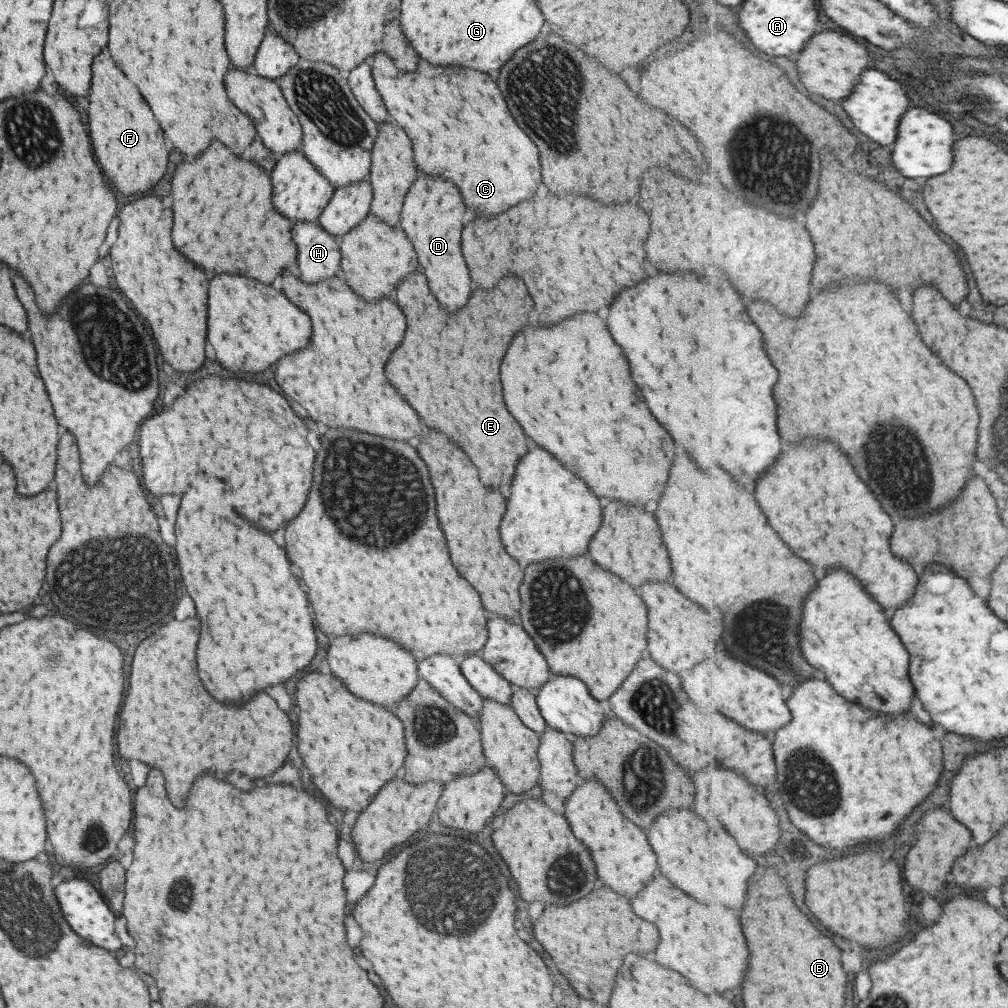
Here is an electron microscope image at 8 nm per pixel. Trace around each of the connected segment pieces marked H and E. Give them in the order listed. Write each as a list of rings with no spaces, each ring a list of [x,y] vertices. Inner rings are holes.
[[[295,222],[292,238],[298,248],[297,262],[300,278],[316,284],[336,276],[341,264],[341,249],[338,238],[326,232],[315,222]]]
[[[416,270],[396,288],[396,302],[408,320],[408,328],[404,342],[392,356],[394,362],[388,360],[388,382],[416,408],[428,428],[437,429],[464,448],[478,466],[480,480],[486,486],[496,490],[510,486],[516,464],[528,452],[528,442],[502,400],[498,366],[506,356],[504,350],[508,350],[508,342],[500,342],[500,338],[510,338],[512,342],[512,334],[520,334],[520,330],[528,326],[528,314],[534,304],[526,286],[522,280],[508,276],[492,294],[472,294],[472,306],[468,306],[460,318],[448,318],[436,298],[428,294],[424,274]],[[448,396],[452,396],[452,402],[448,402]]]

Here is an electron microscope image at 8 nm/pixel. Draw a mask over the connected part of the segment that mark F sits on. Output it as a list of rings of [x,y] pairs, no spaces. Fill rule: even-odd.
[[[104,48],[104,52],[96,56],[92,64],[92,84],[88,130],[94,154],[104,174],[124,196],[146,194],[154,190],[168,170],[170,154],[166,148],[166,138],[142,94],[112,62],[108,48]]]

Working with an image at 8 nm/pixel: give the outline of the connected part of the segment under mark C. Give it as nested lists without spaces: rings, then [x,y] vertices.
[[[386,54],[371,58],[370,65],[387,111],[412,140],[418,168],[456,184],[474,214],[496,216],[534,196],[540,184],[538,148],[518,128],[488,74],[458,66],[432,66],[424,60],[418,70],[402,74]]]

